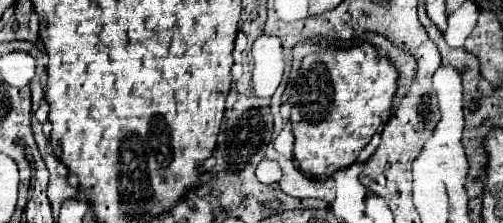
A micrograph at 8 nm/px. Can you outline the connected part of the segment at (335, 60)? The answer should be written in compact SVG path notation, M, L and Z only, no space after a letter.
M364 43L352 49L326 49L312 53L302 61L300 71L290 81L290 121L294 133L294 161L308 177L330 177L358 161L360 151L370 143L382 123L382 115L390 111L398 89L398 71L388 59L374 59L374 47Z

